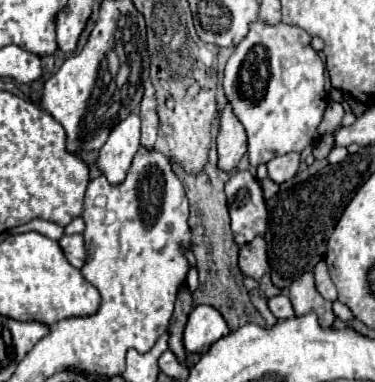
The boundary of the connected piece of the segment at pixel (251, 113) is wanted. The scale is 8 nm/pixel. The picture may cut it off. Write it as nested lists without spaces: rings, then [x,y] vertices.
[[[262,19],[254,21],[248,29],[248,35],[236,45],[236,51],[226,63],[224,69],[224,91],[228,103],[234,105],[236,117],[242,121],[248,135],[248,155],[250,163],[268,163],[270,159],[290,153],[304,151],[316,135],[316,127],[322,121],[324,109],[328,105],[328,95],[324,91],[324,61],[318,51],[310,45],[312,37],[294,25],[276,23],[270,25]]]

